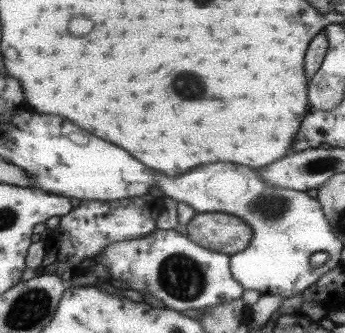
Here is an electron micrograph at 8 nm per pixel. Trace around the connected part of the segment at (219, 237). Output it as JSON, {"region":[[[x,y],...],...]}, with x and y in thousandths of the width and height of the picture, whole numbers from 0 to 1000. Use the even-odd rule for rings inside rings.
{"region":[[[629,637],[568,643],[530,697],[565,730],[667,769],[713,748],[736,718],[736,688],[710,661]]]}

